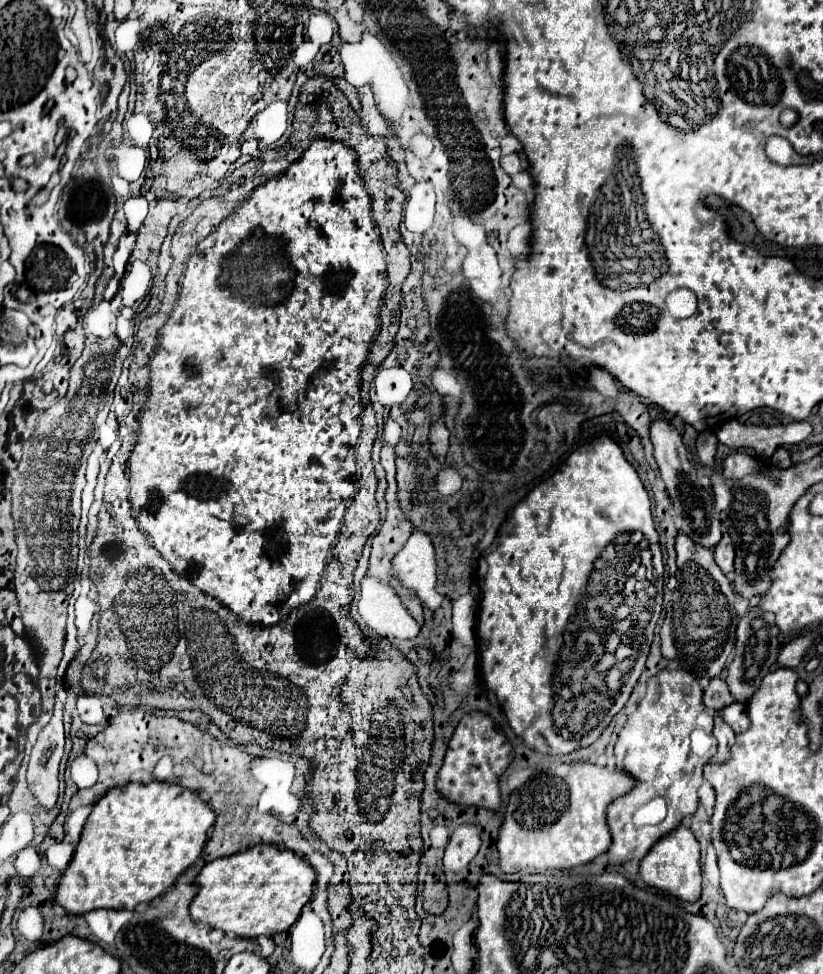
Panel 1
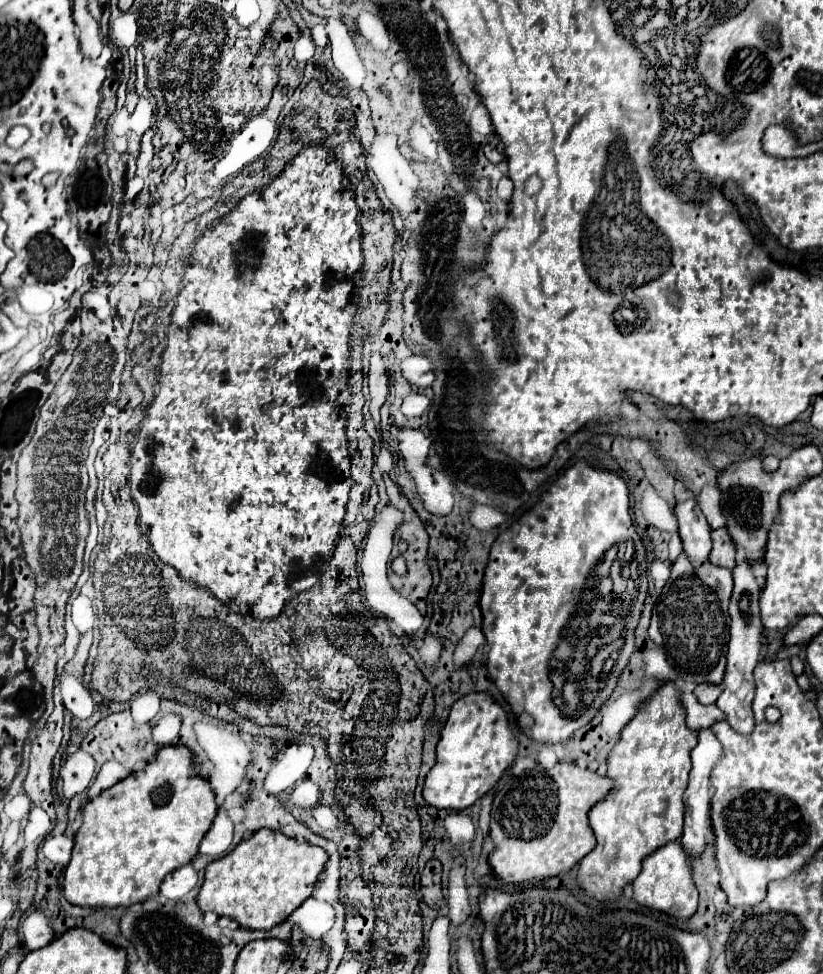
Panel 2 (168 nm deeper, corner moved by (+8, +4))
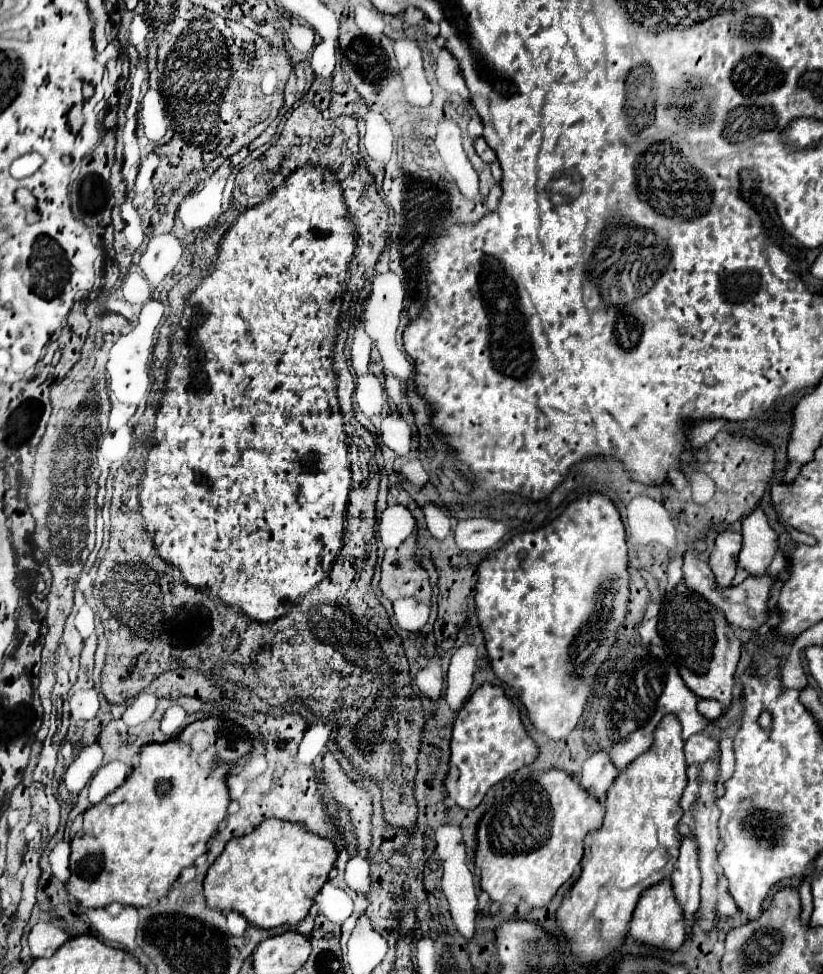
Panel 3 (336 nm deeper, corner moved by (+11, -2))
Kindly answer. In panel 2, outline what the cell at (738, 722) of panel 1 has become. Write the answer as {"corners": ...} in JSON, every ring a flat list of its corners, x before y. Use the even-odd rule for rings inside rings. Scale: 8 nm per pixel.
{"corners":[[692,693,682,695,682,705,686,709,686,721,692,729,700,731,702,727,710,727,712,723,724,719,724,713,716,705,702,705]]}

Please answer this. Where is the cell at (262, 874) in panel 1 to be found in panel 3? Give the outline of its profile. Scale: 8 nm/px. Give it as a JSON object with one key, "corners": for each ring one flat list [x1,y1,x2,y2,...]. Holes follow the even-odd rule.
{"corners":[[267,819,263,821,253,833,233,837,227,845,221,857,209,867,209,873,205,877,205,899,207,905,213,909,233,909,247,917,251,925,259,925,265,929,277,927,277,925,297,925,305,915,309,913,315,895,325,885,329,871,333,869,337,861,337,849,331,839,325,839,317,833,311,833,301,823,281,821,281,819]]}

